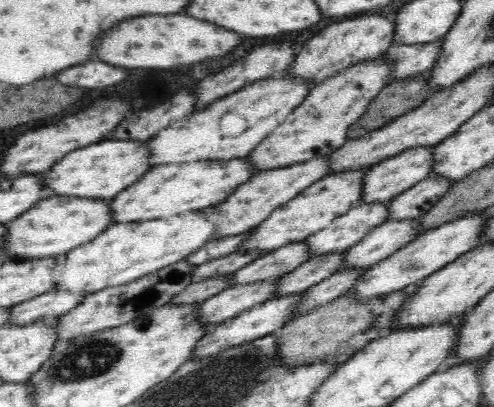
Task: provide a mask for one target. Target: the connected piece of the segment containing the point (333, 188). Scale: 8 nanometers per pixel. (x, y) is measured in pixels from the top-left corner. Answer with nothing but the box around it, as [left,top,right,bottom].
[238,168,370,255]

